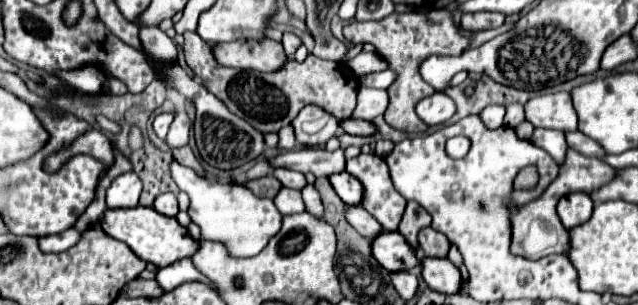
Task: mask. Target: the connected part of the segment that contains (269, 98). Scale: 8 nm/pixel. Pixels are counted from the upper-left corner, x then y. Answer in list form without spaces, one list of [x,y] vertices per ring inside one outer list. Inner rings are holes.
[[[185,32],[183,54],[187,66],[201,80],[201,84],[215,94],[233,114],[245,118],[251,126],[259,128],[263,134],[279,132],[283,126],[291,124],[299,110],[307,104],[317,104],[337,116],[339,120],[349,118],[357,96],[357,78],[347,64],[319,60],[309,54],[303,62],[287,60],[281,70],[257,72],[257,70],[237,70],[219,66],[211,54],[211,46],[195,32]]]

